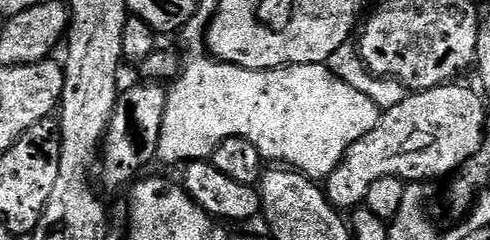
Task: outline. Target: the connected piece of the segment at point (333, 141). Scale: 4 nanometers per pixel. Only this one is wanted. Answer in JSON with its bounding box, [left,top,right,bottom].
[157,56,380,179]

